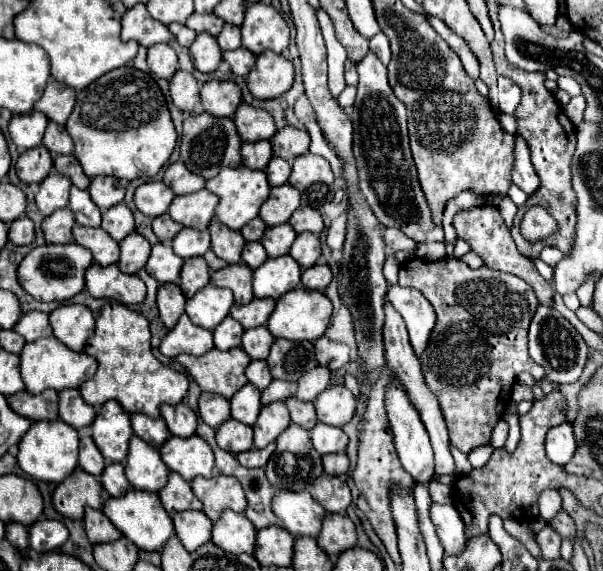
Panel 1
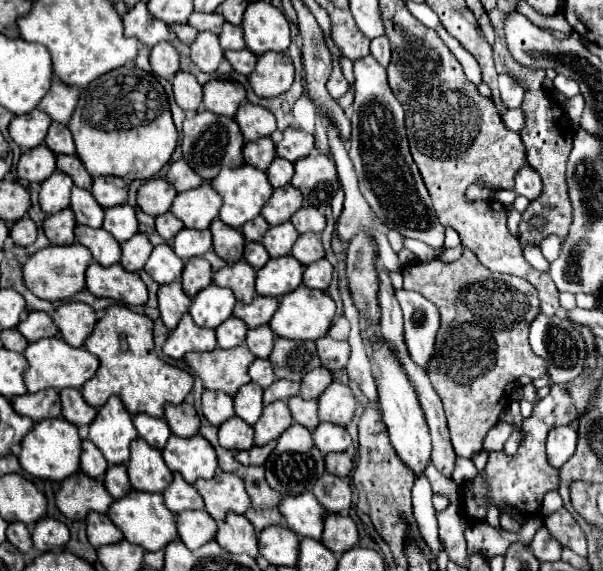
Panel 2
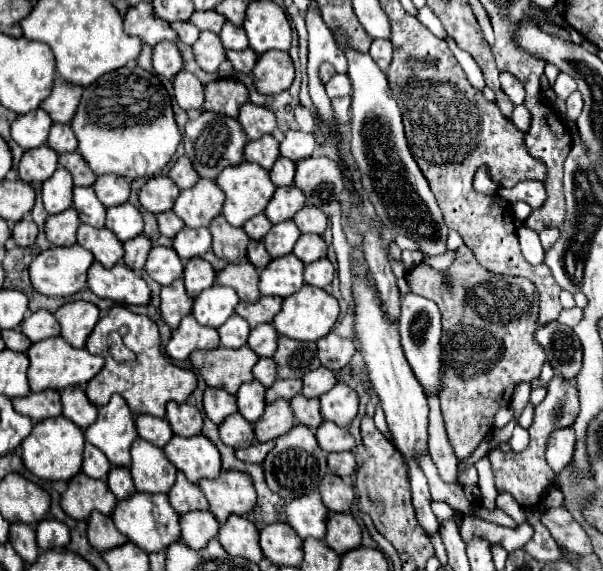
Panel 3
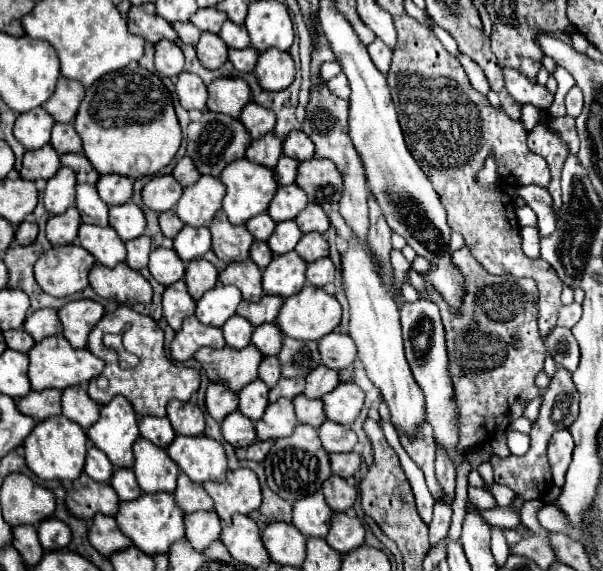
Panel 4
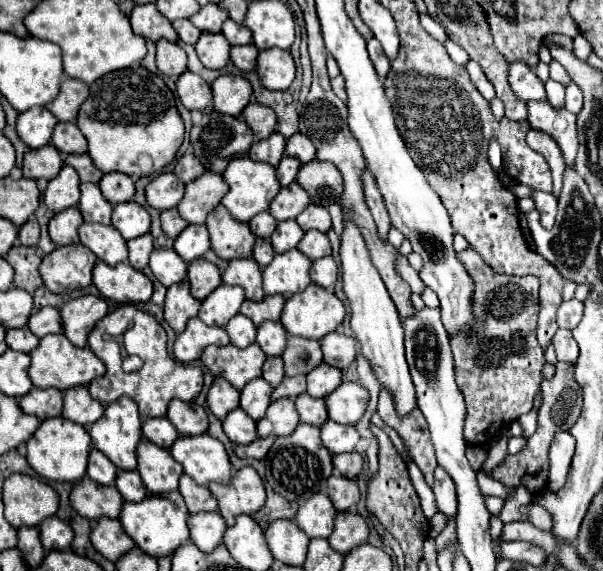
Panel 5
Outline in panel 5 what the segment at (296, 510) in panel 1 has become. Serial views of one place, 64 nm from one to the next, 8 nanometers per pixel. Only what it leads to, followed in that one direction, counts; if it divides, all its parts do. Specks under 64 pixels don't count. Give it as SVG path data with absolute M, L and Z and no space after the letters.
M318 492L316 496L308 498L296 514L296 524L310 536L310 538L328 538L334 528L336 510L332 508L326 494Z

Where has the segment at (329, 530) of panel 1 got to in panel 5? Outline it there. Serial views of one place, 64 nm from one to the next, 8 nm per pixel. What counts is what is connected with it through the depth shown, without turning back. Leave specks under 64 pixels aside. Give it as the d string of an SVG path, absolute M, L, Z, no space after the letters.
M338 512L336 514L334 532L328 538L330 546L336 552L346 554L356 546L366 544L366 540L368 540L368 524L360 514L356 514L356 512Z

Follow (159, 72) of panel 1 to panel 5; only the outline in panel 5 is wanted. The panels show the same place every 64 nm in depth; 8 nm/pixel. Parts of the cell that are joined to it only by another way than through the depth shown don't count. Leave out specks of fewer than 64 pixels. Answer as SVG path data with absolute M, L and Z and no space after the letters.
M168 40L156 42L156 66L164 76L178 78L186 70L186 52Z

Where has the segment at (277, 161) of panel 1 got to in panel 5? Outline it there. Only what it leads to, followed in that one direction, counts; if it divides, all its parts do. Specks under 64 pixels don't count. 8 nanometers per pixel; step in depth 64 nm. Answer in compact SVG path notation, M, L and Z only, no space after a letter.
M284 156L276 168L276 176L280 180L282 186L288 186L296 180L296 174L298 174L298 168L300 168L300 160L292 158L292 156Z

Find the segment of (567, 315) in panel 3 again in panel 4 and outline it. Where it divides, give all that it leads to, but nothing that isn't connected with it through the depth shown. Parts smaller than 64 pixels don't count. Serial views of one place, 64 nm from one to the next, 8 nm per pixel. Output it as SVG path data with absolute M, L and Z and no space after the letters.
M580 304L563 305L558 313L557 326L571 329L580 320Z

